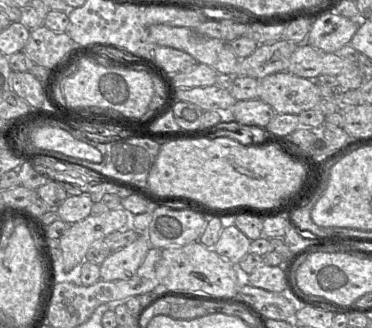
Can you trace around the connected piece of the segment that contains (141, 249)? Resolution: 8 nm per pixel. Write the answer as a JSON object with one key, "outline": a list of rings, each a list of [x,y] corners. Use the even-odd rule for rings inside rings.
{"outline":[[[144,234],[128,246],[111,252],[100,265],[101,279],[115,281],[131,278],[143,263],[151,245]]]}

